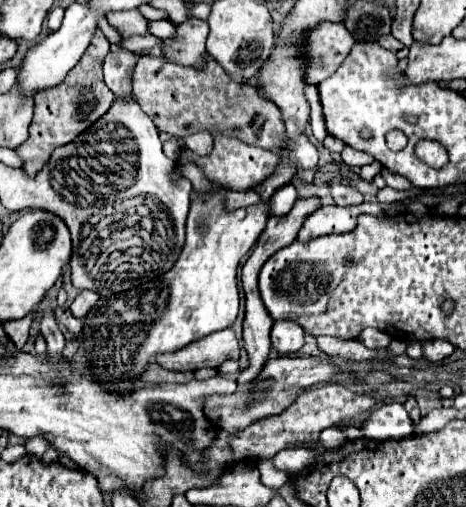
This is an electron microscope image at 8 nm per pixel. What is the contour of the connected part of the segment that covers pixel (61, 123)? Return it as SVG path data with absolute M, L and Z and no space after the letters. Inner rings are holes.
M96 29L86 53L78 61L78 65L70 71L64 83L60 83L54 89L42 91L34 97L34 119L30 125L30 137L20 147L16 147L16 153L24 161L24 171L28 175L34 175L42 169L42 165L48 161L50 153L58 145L66 145L74 141L82 131L86 131L94 121L98 121L114 103L112 91L106 87L102 77L102 61L106 53L110 51L110 43L104 37L100 29Z

